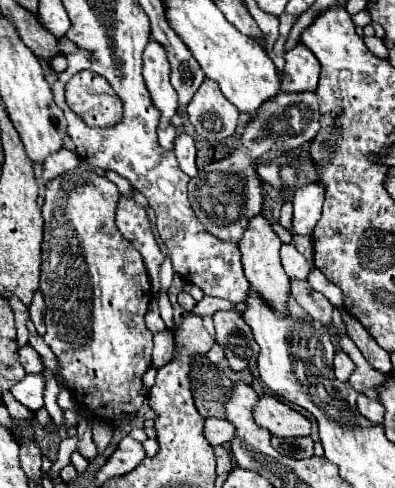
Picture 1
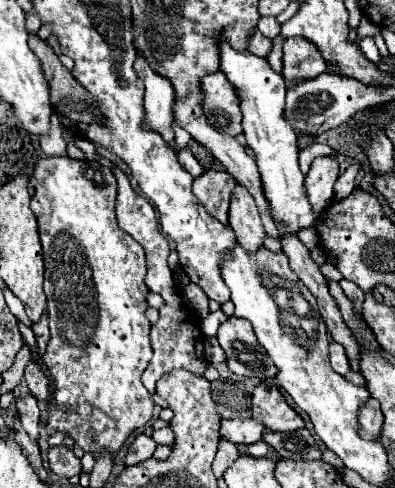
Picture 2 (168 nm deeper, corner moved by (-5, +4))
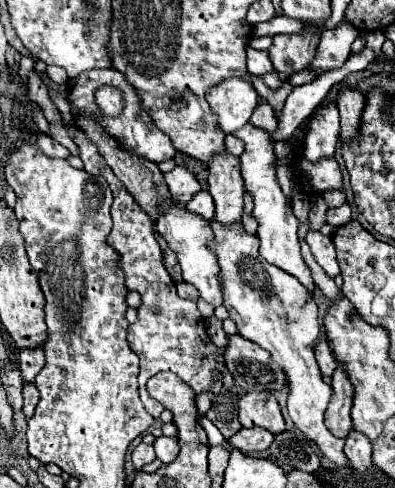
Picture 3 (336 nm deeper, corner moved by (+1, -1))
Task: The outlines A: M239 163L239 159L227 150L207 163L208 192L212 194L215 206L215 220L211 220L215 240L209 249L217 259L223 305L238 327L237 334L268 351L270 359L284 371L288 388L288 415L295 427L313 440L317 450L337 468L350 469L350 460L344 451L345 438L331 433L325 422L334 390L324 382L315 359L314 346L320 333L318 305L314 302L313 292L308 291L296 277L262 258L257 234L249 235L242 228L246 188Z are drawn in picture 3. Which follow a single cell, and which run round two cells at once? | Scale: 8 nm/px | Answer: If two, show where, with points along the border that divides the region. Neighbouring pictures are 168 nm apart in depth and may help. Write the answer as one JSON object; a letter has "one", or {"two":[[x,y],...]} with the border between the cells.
{"A":{"two":[[214,220],[226,226],[240,224]]}}

